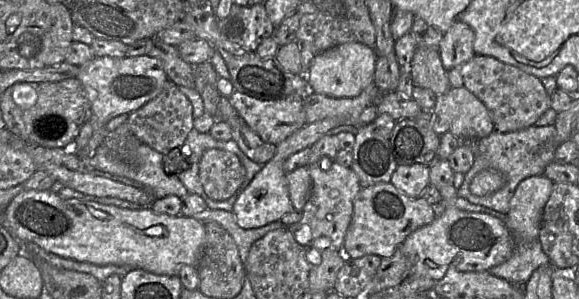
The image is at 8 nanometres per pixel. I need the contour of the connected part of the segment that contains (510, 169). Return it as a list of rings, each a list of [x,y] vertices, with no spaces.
[[[554,124],[540,127],[534,125],[506,133],[494,129],[487,137],[473,141],[475,142],[472,145],[475,150],[475,157],[476,155],[482,155],[482,158],[489,159],[490,168],[488,169],[499,171],[505,178],[505,185],[493,194],[476,196],[470,192],[471,179],[464,178],[458,190],[458,197],[465,198],[472,204],[481,205],[503,214],[502,216],[491,216],[505,221],[511,198],[519,183],[529,177],[543,175],[546,166],[555,160],[555,147],[550,145],[555,133],[556,127]]]

